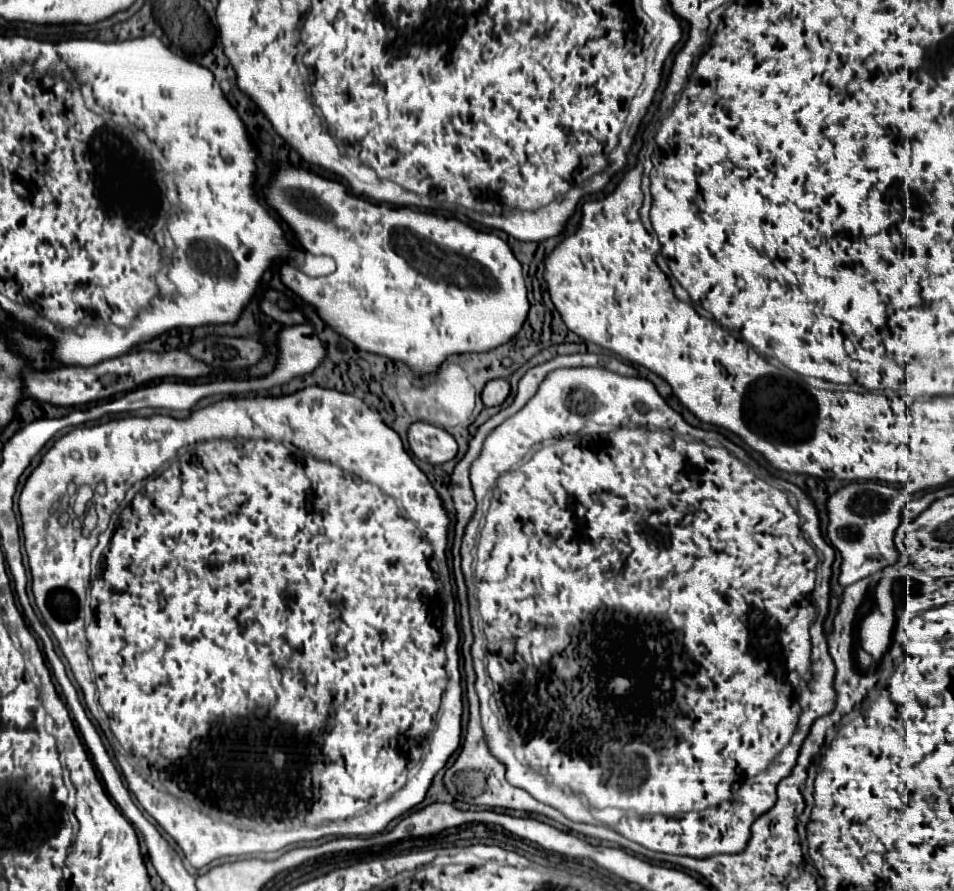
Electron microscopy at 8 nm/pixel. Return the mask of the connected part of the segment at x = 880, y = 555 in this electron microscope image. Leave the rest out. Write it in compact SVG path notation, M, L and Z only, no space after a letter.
M880 482L846 484L826 500L826 510L828 510L828 528L826 528L828 540L842 556L840 576L838 576L840 586L854 584L854 582L866 578L868 574L874 574L874 572L890 566L890 562L894 562L894 530L902 522L898 516L898 488L896 486L880 484Z

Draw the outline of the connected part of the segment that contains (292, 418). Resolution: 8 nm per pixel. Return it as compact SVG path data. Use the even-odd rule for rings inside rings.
M308 386L296 394L280 396L280 398L262 398L262 396L246 398L246 400L224 398L204 410L193 411L184 419L160 416L160 414L150 417L128 415L85 427L77 427L54 442L54 446L42 456L40 464L28 476L18 500L22 532L24 532L24 548L28 552L28 566L32 572L32 592L36 598L36 606L46 626L56 636L60 650L64 652L72 668L74 680L82 688L86 706L90 708L94 718L98 722L106 722L106 714L108 714L108 718L118 718L118 722L122 722L122 726L130 730L128 754L132 754L134 760L130 762L134 766L128 762L126 756L120 760L120 768L128 782L128 790L136 796L140 806L164 828L164 832L168 832L174 838L174 842L182 848L186 860L194 868L204 868L210 862L222 858L222 854L254 856L260 852L276 852L290 844L308 842L324 836L370 836L382 832L394 818L400 818L408 810L416 808L426 798L426 792L432 786L434 776L444 768L448 758L460 746L460 736L462 736L462 688L460 688L460 672L458 672L460 634L456 626L458 618L454 612L450 572L444 554L448 544L448 526L450 526L448 510L444 508L442 498L432 486L432 482L428 480L428 476L414 464L412 456L406 452L398 432L394 432L388 424L384 424L380 414L370 410L360 398L338 390L318 388L318 386ZM246 438L266 438L274 442L246 440ZM166 460L170 460L170 464L166 464L166 470L154 474L158 468L162 468ZM350 474L358 474L366 482L352 480ZM144 478L146 478L146 486L122 510L120 524L112 540L108 542L110 550L104 550L100 572L96 576L96 582L90 586L90 554L98 544L98 536L100 532L106 530L112 512L124 500L126 490L134 482ZM70 481L76 484L77 488L81 485L96 488L96 484L100 482L104 482L108 488L106 496L98 496L98 504L96 504L98 526L92 530L90 536L82 536L82 532L74 530L70 524L68 527L50 526L50 516L58 514L58 504L66 496L66 486ZM88 586L90 586L90 596L88 596L90 616L86 616L86 640L88 640L88 650L86 650L82 626L84 626L84 604L86 604ZM428 736L432 736L429 748L422 754L422 742ZM144 778L162 784L162 790L168 790L170 794L156 790Z

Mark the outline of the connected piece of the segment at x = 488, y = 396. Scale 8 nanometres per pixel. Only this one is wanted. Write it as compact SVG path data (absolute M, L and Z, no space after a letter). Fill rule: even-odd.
M490 380L482 390L484 406L500 406L510 394L510 384L506 380Z

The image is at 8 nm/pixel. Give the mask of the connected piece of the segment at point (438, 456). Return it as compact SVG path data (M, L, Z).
M414 422L408 430L408 442L414 456L430 464L444 464L458 452L454 436L444 428L430 426L428 422Z

